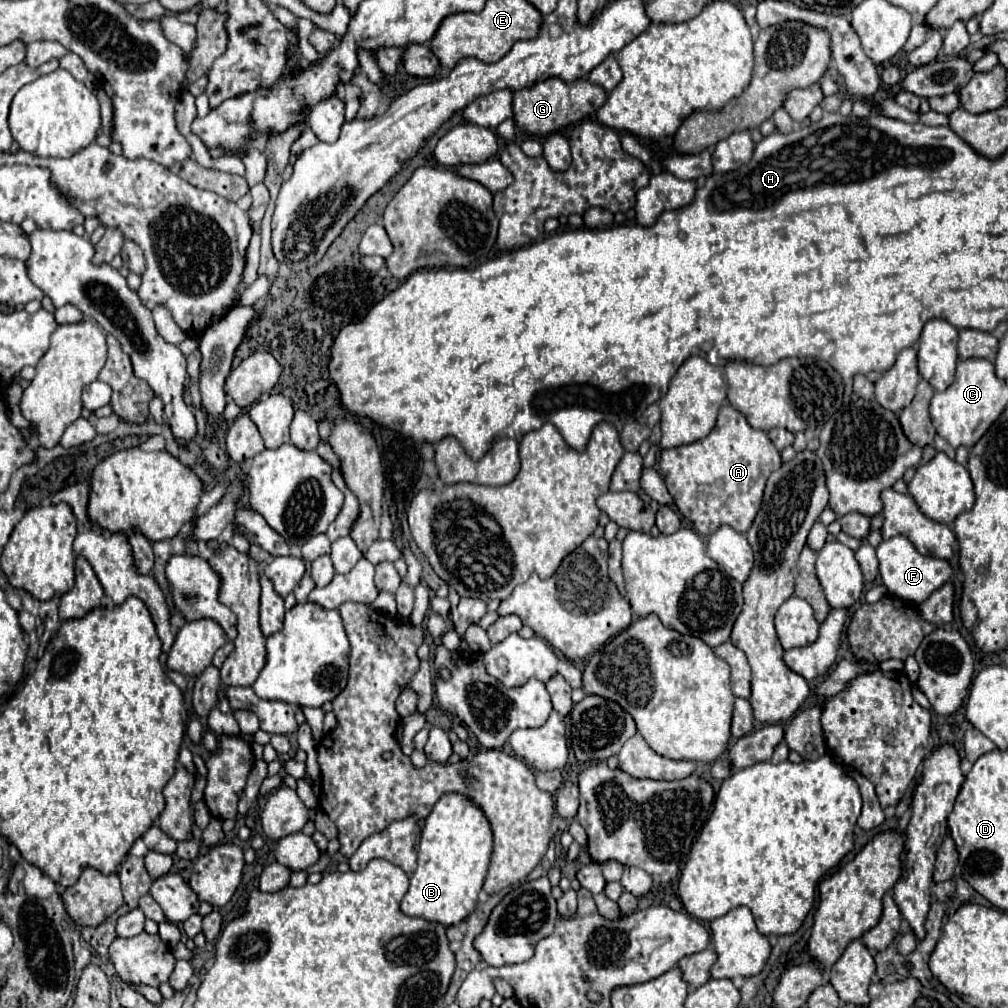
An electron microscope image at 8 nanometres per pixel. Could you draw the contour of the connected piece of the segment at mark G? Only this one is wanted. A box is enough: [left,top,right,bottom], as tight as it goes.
[513,78,607,138]

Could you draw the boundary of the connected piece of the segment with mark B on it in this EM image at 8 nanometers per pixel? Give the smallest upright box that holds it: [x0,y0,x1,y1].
[401,794,491,928]

